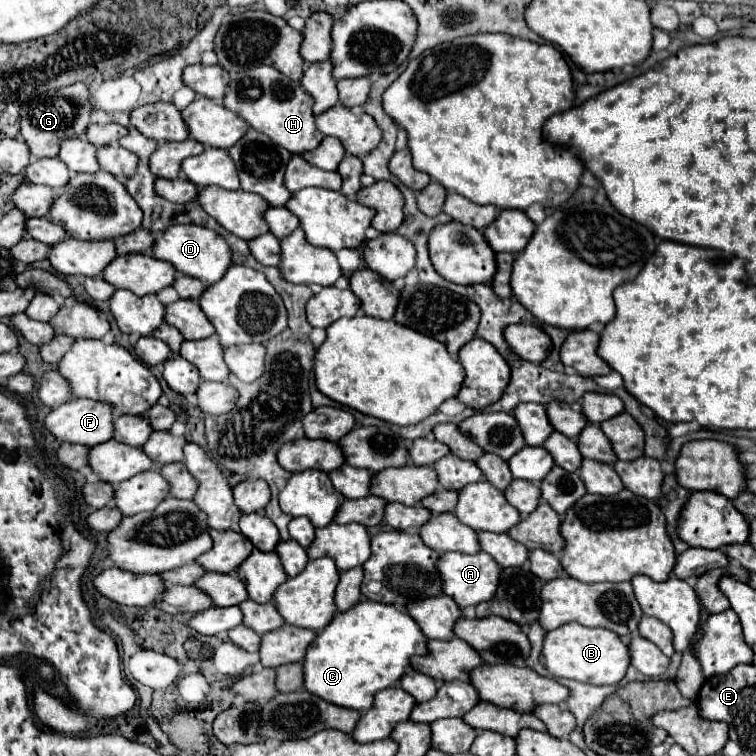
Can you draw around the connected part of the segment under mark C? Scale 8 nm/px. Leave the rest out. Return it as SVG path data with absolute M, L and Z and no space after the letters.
M362 600L352 610L338 612L328 624L328 628L322 630L308 646L304 658L304 688L336 706L366 712L372 708L376 692L396 686L400 682L406 668L410 668L412 656L422 656L428 652L428 638L422 636L422 628L418 628L418 624L408 612L400 612L390 604Z

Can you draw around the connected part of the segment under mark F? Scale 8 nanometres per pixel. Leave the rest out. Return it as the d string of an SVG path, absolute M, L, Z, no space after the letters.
M70 400L46 416L46 428L60 440L96 446L114 436L114 408L100 400Z

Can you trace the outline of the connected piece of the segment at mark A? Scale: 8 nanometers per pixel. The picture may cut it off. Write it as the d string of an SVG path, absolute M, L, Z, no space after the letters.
M446 552L442 554L438 562L438 572L444 576L444 592L456 600L460 608L466 608L470 604L480 604L490 600L494 592L498 590L498 576L502 574L502 568L494 564L492 556L486 556L486 552L478 554L460 554L460 552Z

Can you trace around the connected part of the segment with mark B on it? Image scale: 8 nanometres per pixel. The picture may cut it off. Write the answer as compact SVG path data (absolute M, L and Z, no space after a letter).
M564 624L550 630L544 640L544 664L556 678L572 678L588 684L620 684L630 666L630 648L616 632L606 628L586 628L582 624Z

